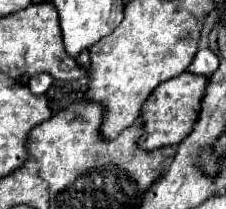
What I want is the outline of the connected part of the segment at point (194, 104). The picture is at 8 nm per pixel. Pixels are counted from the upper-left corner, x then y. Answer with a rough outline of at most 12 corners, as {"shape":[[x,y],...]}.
{"shape":[[182,72],[140,110],[138,146],[180,144],[198,118],[206,78]]}

